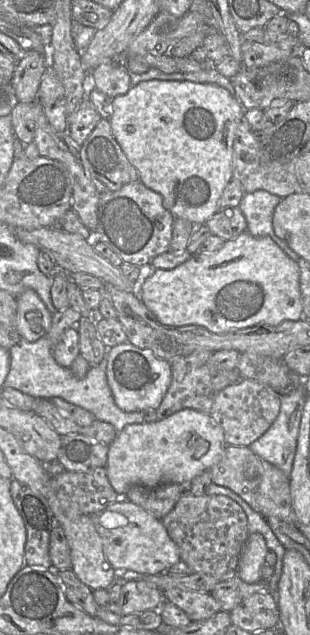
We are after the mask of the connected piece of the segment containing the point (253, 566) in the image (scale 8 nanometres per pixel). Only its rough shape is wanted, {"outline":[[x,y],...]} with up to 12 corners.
{"outline":[[250,533],[236,575],[257,583],[269,549],[260,533]]}

